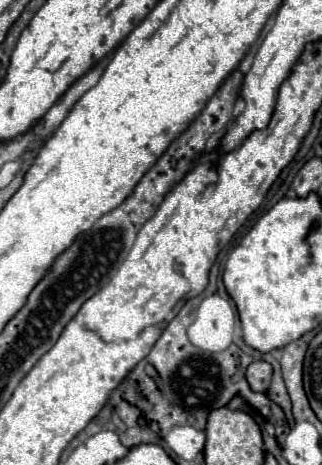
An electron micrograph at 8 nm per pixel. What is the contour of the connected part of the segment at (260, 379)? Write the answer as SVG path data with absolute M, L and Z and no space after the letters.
M263 360L261 362L253 362L247 368L247 382L249 382L253 392L267 392L271 376L273 376L273 368L271 368L271 364L267 364Z

